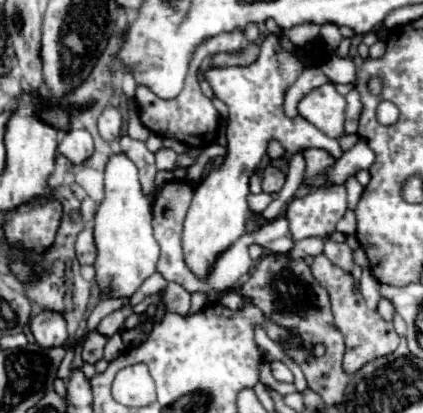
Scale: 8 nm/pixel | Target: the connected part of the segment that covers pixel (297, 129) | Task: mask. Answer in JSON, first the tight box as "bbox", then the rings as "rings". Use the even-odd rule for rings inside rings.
{"bbox":[183,34,343,276],"rings":[[[269,34],[261,42],[261,52],[257,60],[249,66],[229,66],[229,68],[209,68],[205,70],[205,80],[211,84],[213,94],[227,104],[227,154],[223,166],[211,170],[205,180],[195,188],[193,202],[183,224],[183,254],[187,266],[197,274],[205,276],[213,266],[215,258],[227,250],[243,232],[249,216],[249,180],[259,170],[267,146],[271,140],[281,142],[287,154],[305,148],[323,148],[339,158],[343,152],[335,138],[327,138],[317,126],[307,122],[303,116],[289,118],[283,112],[283,102],[287,90],[301,76],[301,72],[315,64],[315,58],[305,52],[289,52],[281,42]]]}

